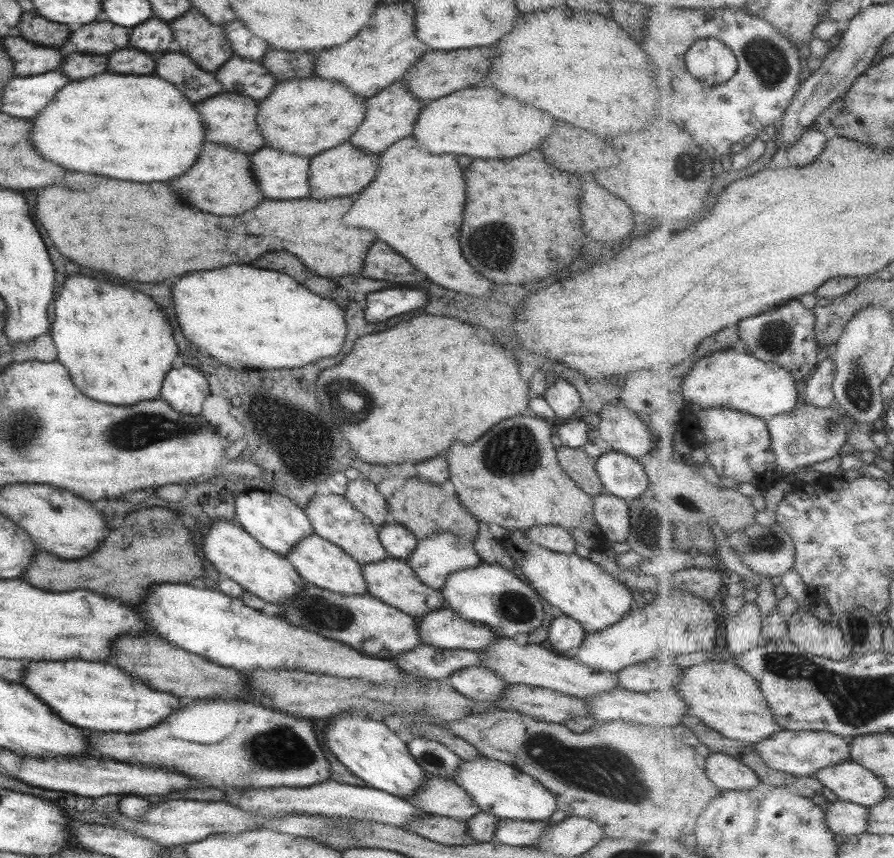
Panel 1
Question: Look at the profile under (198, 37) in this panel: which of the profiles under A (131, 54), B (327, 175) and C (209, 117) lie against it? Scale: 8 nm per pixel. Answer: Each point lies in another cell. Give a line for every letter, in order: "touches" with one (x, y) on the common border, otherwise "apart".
A: apart
B: apart
C: apart

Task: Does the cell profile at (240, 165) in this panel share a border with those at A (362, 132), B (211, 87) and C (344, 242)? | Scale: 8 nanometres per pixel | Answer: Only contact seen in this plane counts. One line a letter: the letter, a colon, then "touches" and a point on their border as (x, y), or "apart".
A: apart
B: apart
C: touches (252, 208)

